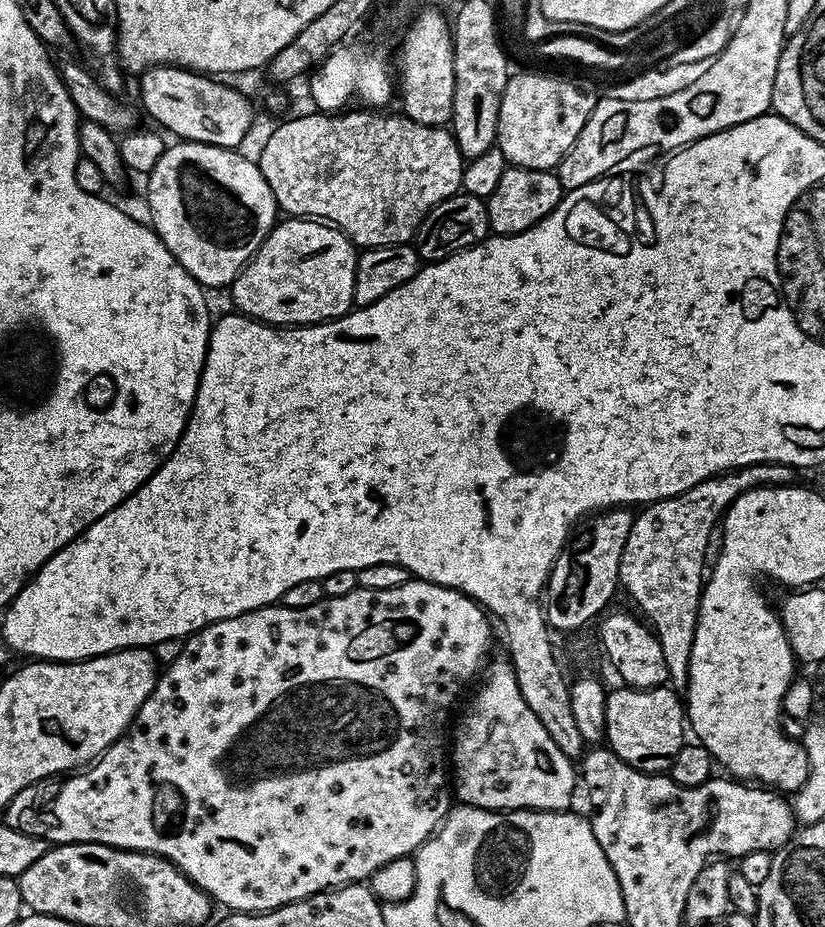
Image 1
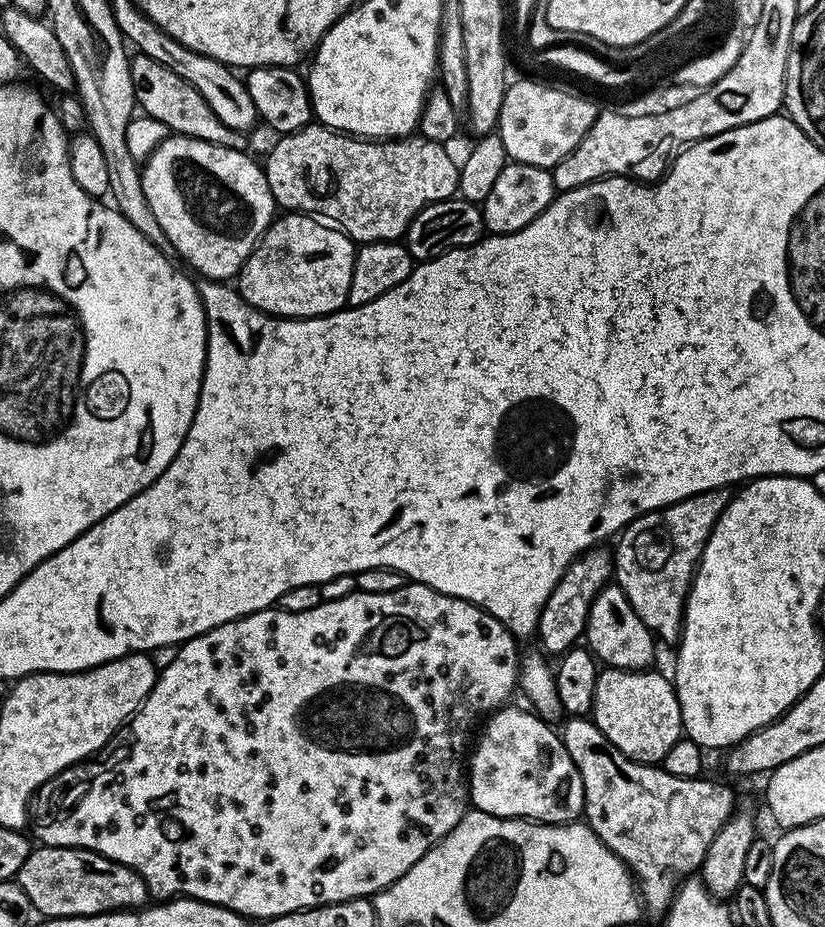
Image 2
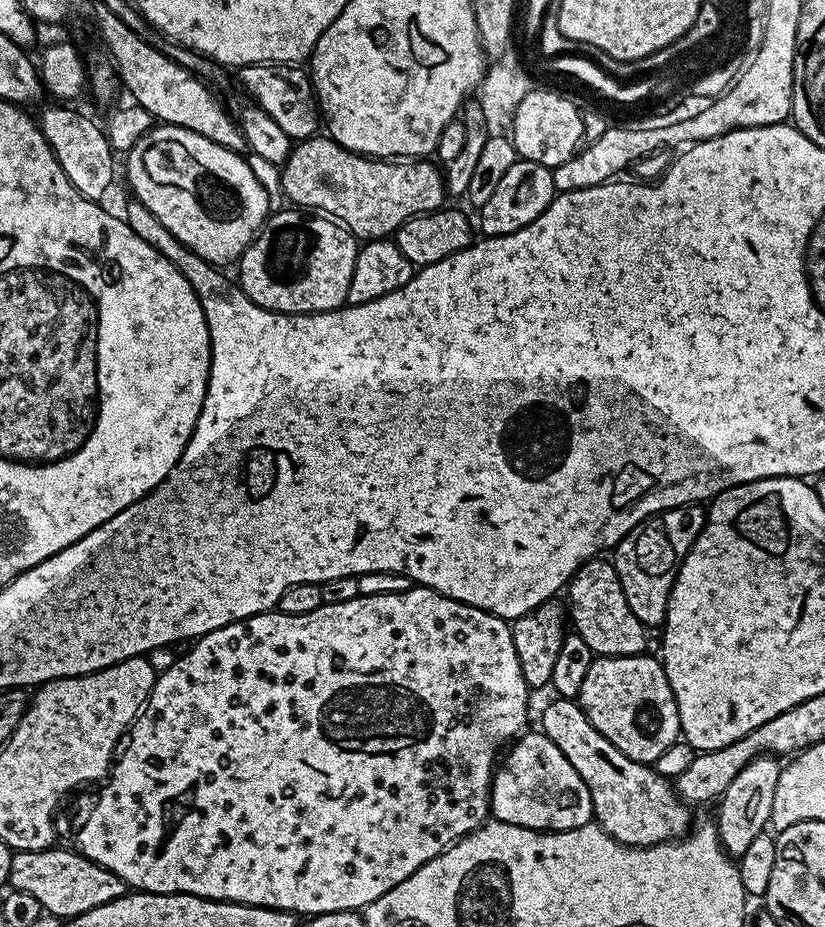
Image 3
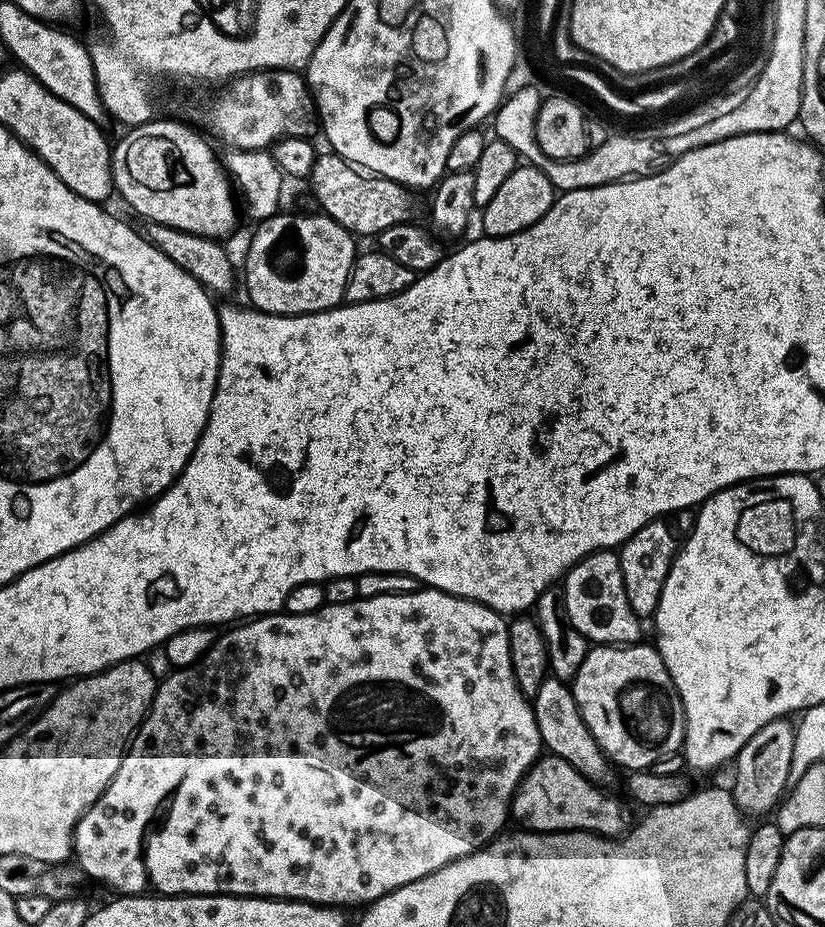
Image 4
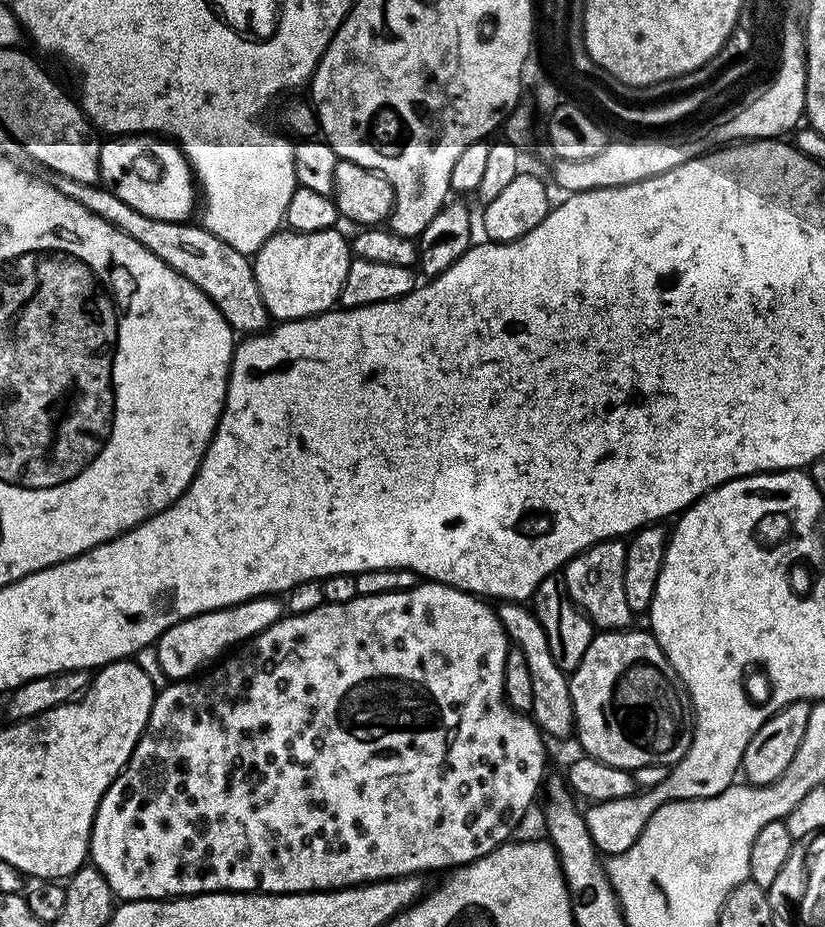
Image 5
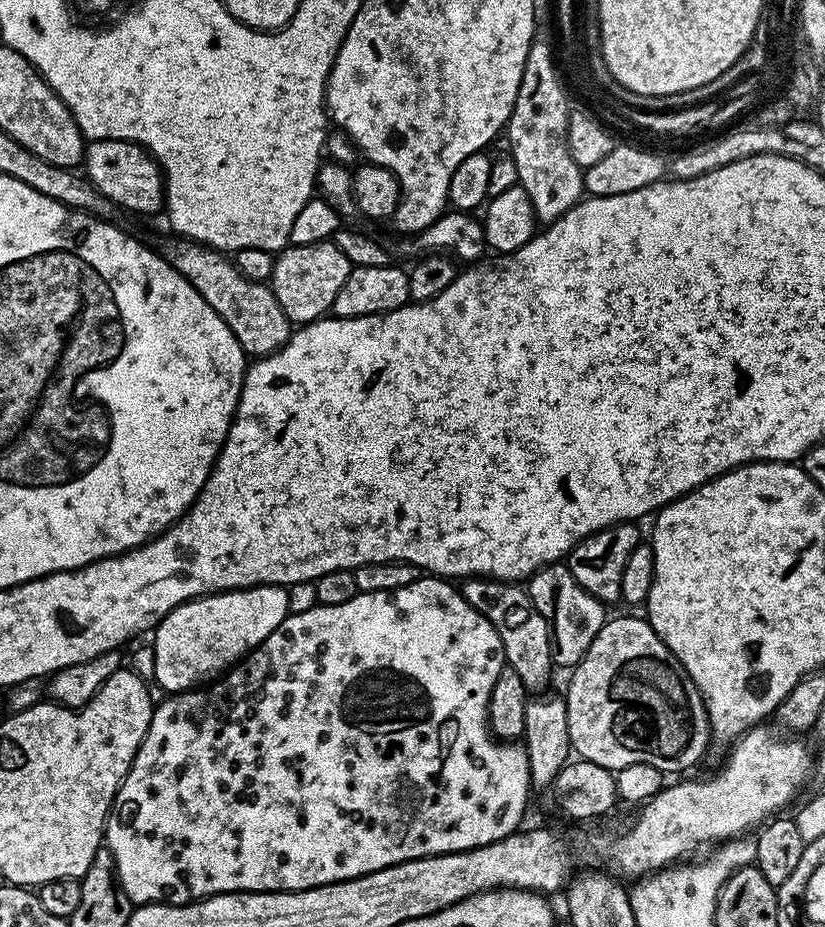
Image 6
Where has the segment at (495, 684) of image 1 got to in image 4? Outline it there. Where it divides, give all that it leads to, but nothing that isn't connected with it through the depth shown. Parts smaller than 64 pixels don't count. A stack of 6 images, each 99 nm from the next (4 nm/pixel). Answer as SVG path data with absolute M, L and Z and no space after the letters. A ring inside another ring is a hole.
M551 754L541 755L522 778L512 796L511 815L533 832L591 832L597 836L620 838L629 831L628 812L612 796L607 796L588 777L574 770L570 762Z

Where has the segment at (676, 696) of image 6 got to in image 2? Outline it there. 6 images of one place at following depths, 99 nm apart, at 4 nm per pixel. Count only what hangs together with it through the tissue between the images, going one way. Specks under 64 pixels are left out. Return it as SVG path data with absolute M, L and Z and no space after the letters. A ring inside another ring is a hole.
M605 667L594 686L591 719L611 744L640 764L659 765L684 732L673 681L656 671L628 672L625 668Z

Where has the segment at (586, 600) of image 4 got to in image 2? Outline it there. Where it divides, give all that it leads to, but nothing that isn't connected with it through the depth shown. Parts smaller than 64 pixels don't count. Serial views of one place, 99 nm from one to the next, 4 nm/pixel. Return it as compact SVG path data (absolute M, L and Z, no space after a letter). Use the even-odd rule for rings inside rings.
M615 582L608 583L594 598L594 602L590 606L588 625L584 627L584 636L586 637L587 647L601 665L609 668L625 668L628 672L638 672L653 667L652 659L656 656L658 641L642 622L642 618L638 618L638 614L634 614L634 606L630 606L626 594L620 588L620 585Z

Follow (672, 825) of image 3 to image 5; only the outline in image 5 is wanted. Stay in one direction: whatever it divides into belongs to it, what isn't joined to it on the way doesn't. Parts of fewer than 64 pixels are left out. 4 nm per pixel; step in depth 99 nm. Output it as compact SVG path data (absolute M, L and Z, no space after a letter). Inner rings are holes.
M504 602L496 608L496 616L502 622L504 632L515 647L526 654L526 666L530 666L530 679L534 690L531 719L545 737L556 740L571 737L574 732L572 718L572 695L569 677L560 669L550 654L550 642L546 642L546 630L538 622L535 611L524 602Z

